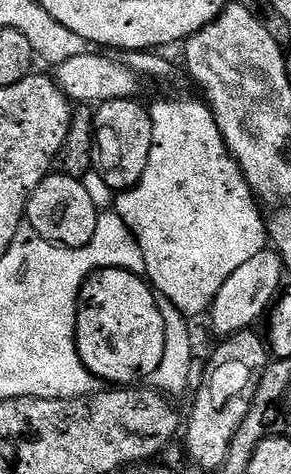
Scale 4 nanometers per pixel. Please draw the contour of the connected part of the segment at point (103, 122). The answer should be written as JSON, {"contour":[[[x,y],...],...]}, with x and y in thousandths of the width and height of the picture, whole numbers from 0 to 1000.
{"contour":[[[385,211],[344,222],[320,241],[320,359],[402,409],[471,390],[491,359],[505,359],[505,333],[519,333],[526,268],[512,228],[478,213]]]}

